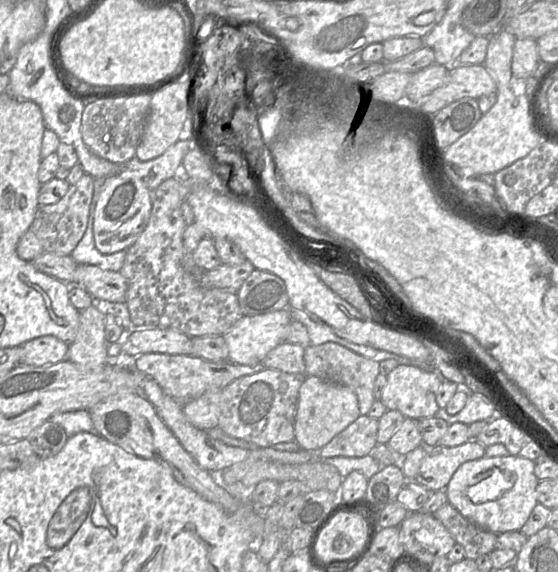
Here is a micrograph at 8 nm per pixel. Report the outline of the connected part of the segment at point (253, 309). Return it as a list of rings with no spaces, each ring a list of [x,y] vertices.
[[[255,269],[237,291],[243,316],[254,316],[288,308],[286,286],[278,276]]]

